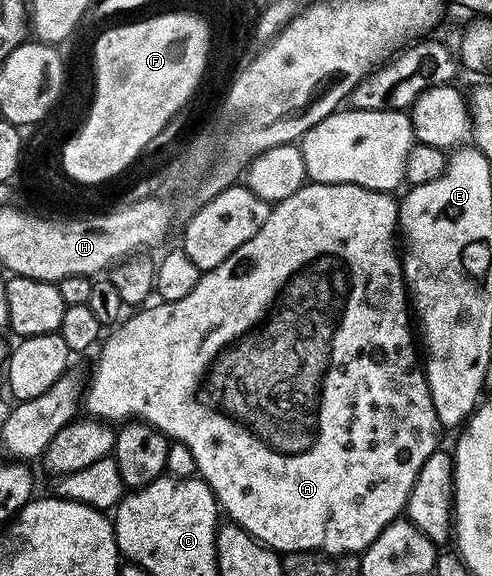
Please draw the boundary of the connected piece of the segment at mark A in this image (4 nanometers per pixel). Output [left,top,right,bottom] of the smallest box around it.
[85,181,441,556]

